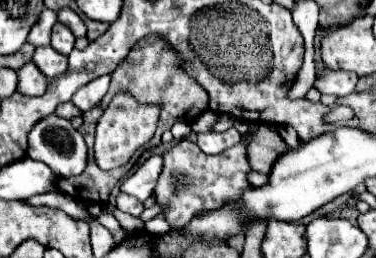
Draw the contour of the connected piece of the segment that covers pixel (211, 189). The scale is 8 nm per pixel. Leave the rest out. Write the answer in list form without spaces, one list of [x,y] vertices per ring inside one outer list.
[[[249,124],[249,132],[241,138],[241,142],[227,152],[207,156],[199,150],[199,146],[191,140],[179,140],[165,156],[165,166],[159,176],[157,188],[155,188],[155,200],[163,206],[163,214],[171,228],[183,228],[195,212],[199,210],[215,210],[223,206],[225,202],[231,202],[239,198],[247,188],[251,188],[247,174],[251,172],[251,166],[247,164],[247,138],[255,132],[257,124]]]

